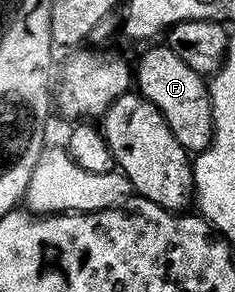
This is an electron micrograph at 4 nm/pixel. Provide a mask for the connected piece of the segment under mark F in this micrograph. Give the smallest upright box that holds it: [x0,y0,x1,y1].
[136,43,212,155]

